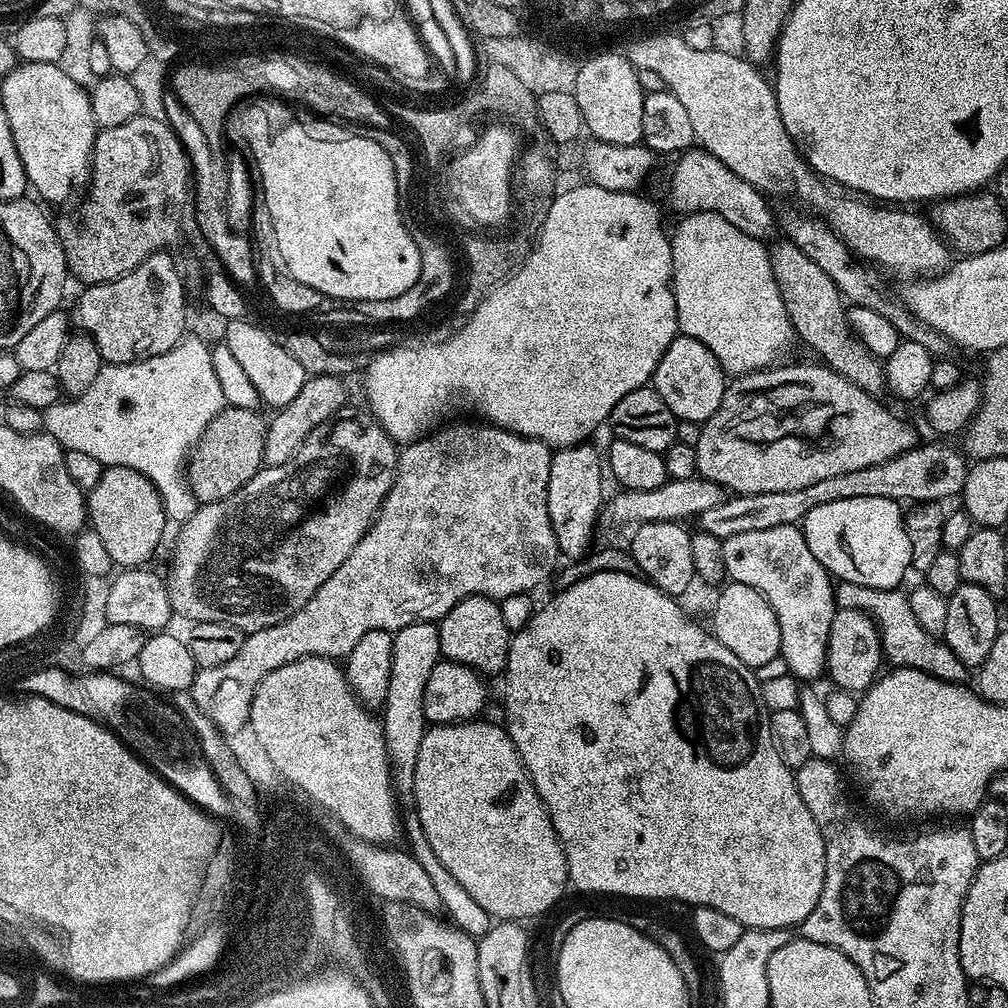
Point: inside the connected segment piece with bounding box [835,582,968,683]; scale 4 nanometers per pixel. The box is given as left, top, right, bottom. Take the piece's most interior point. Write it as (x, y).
(905, 644)

